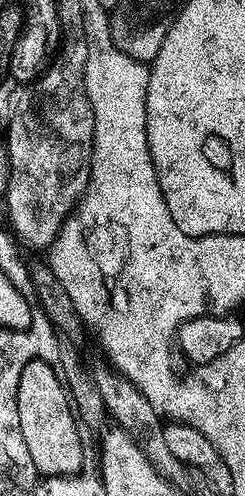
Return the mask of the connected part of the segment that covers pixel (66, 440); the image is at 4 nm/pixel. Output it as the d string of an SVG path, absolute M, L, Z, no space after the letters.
M37 358L26 365L19 379L17 406L20 430L31 461L42 476L73 476L83 466L83 445L70 395L58 370L48 360Z

